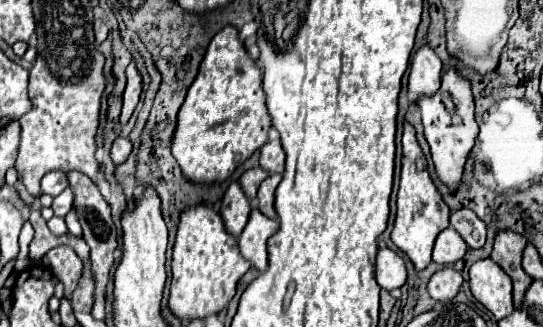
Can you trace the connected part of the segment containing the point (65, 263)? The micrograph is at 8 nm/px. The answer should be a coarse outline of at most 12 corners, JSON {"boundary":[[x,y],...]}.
{"boundary":[[70,246],[44,256],[70,296],[80,280],[82,260]]}

